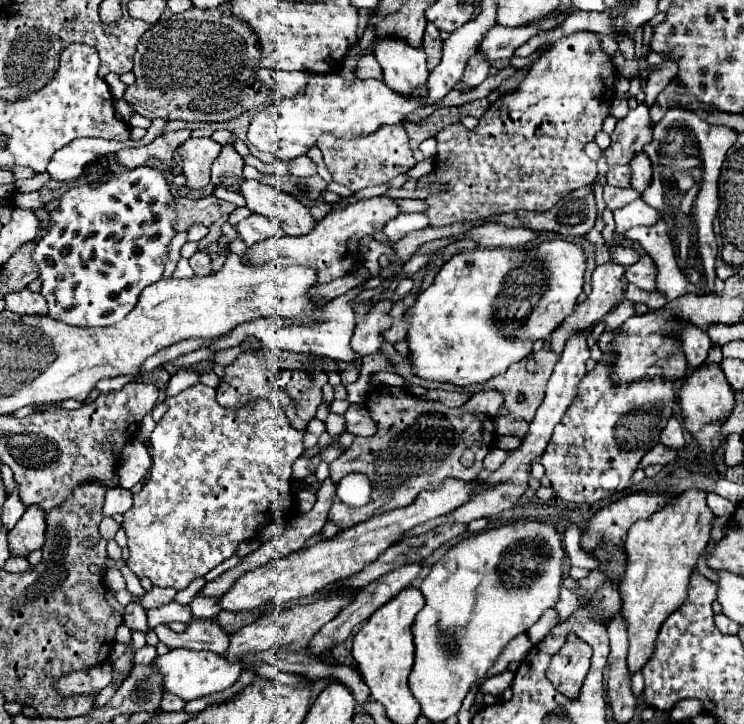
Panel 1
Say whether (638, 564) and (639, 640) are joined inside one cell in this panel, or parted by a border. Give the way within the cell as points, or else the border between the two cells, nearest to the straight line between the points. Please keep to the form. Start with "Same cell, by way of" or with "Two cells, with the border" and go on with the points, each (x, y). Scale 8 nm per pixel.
Same cell, by way of (632, 609)

